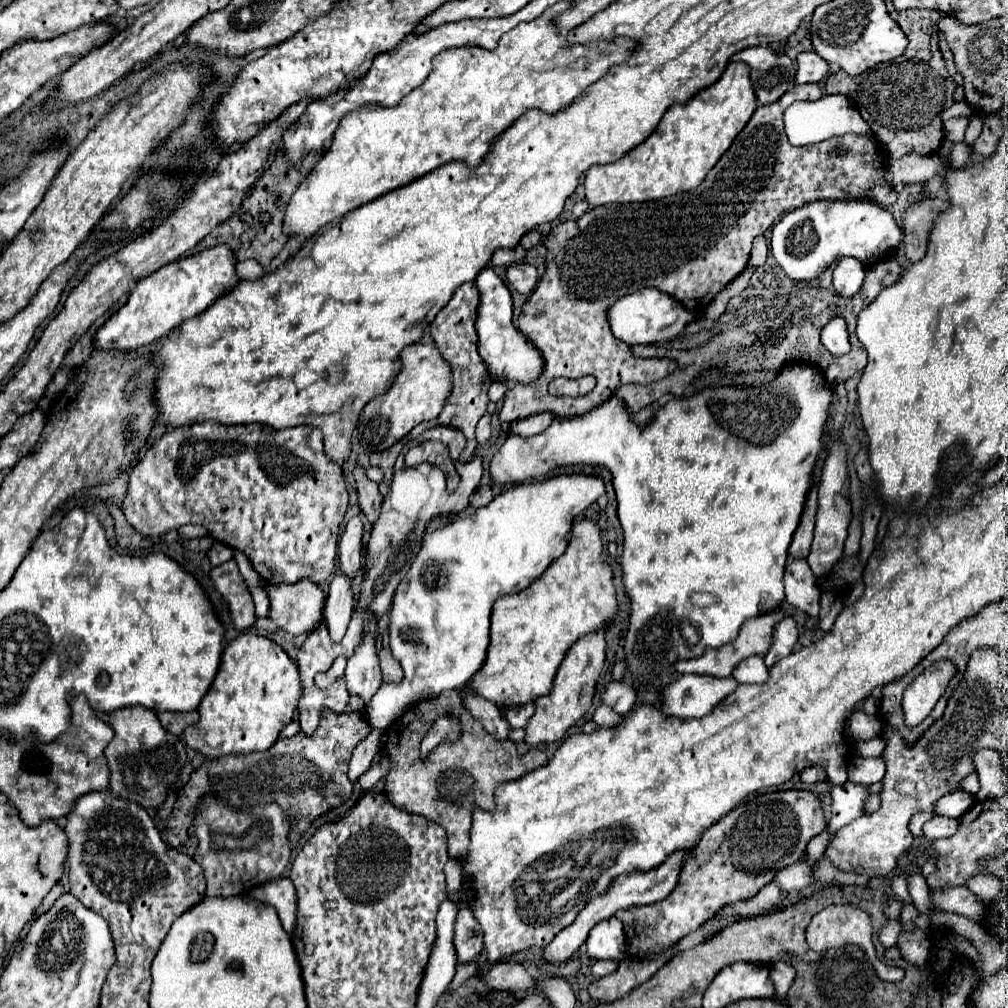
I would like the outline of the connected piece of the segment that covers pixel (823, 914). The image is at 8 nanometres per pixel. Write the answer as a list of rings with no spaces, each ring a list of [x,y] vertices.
[[[827,906],[827,908],[823,908],[807,926],[807,944],[811,950],[829,950],[829,948],[841,948],[845,944],[853,944],[865,952],[865,960],[869,960],[869,964],[873,964],[877,978],[887,980],[887,982],[897,982],[903,978],[901,968],[887,966],[877,957],[875,946],[871,942],[871,916],[857,906]]]

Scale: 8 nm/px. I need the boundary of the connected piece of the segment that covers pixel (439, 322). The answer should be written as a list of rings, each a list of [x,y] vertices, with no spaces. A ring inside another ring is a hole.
[[[467,282],[463,286],[459,286],[453,294],[453,298],[449,300],[449,304],[437,314],[433,326],[431,326],[431,334],[433,340],[441,352],[441,356],[451,364],[453,368],[453,392],[451,398],[447,400],[443,412],[431,420],[431,422],[423,422],[417,428],[411,430],[409,438],[433,428],[433,426],[453,426],[457,430],[461,430],[467,438],[467,446],[461,452],[461,462],[467,462],[477,446],[475,440],[475,426],[479,422],[479,418],[485,414],[489,398],[487,398],[487,390],[491,384],[491,376],[477,352],[477,330],[475,330],[475,320],[477,320],[477,308],[479,308],[479,290],[475,282]]]

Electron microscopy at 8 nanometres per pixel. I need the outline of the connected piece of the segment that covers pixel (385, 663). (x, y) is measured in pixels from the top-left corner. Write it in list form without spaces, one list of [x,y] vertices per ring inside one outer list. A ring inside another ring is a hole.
[[[381,648],[381,652],[379,652],[379,666],[381,666],[381,672],[383,672],[383,682],[399,682],[403,678],[403,668],[393,658],[389,648]]]

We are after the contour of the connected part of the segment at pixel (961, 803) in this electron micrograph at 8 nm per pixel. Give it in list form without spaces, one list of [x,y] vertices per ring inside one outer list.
[[[963,790],[949,792],[947,796],[941,796],[941,800],[937,800],[935,814],[947,816],[947,818],[959,818],[973,806],[973,802],[975,798]]]

